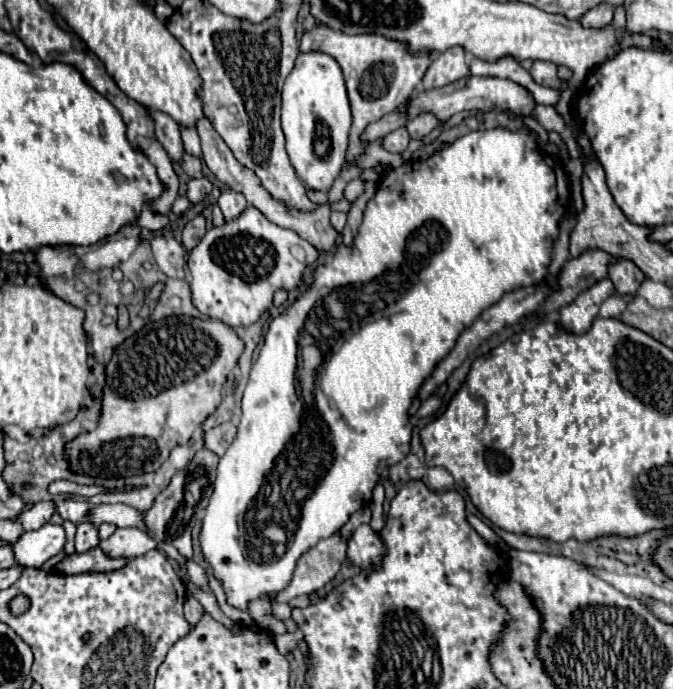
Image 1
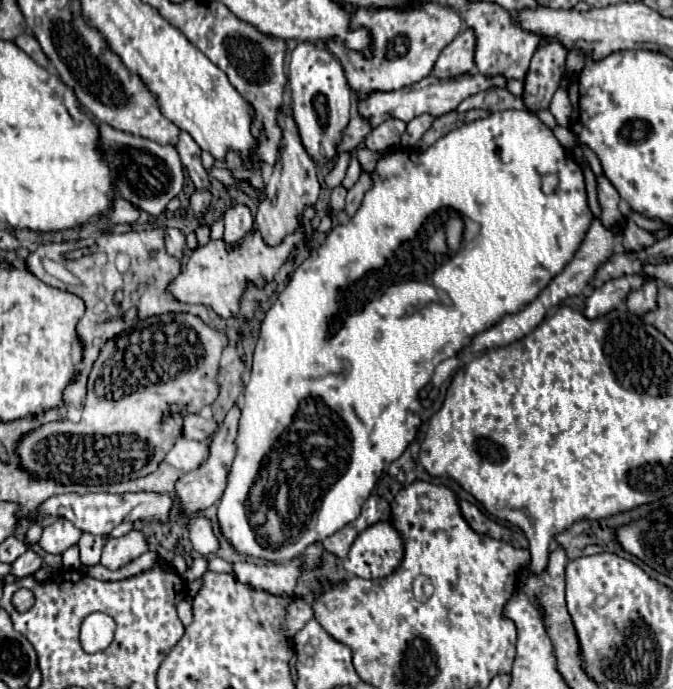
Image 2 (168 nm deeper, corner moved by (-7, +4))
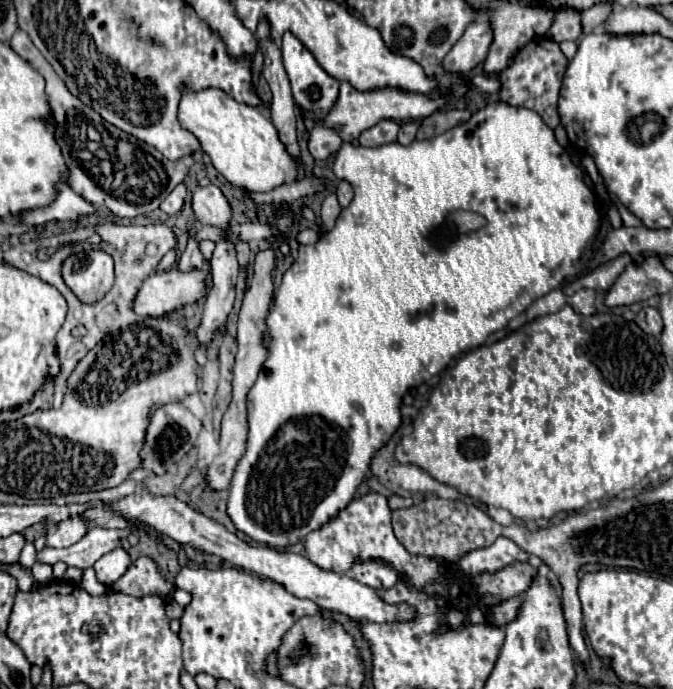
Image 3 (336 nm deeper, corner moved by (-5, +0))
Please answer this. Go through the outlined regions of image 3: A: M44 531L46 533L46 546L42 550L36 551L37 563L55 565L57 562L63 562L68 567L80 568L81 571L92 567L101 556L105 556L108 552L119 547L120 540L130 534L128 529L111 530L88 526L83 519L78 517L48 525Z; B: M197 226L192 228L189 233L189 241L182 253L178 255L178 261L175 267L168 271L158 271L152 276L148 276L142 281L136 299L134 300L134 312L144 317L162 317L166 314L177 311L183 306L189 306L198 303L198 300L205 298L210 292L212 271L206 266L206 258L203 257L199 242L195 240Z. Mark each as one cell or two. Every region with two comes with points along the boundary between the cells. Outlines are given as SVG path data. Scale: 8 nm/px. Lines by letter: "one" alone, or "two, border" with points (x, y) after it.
A: two, border (89, 526), (87, 531), (75, 543), (67, 547), (46, 546)
B: two, border (205, 266), (193, 267), (188, 271), (180, 271), (175, 267)

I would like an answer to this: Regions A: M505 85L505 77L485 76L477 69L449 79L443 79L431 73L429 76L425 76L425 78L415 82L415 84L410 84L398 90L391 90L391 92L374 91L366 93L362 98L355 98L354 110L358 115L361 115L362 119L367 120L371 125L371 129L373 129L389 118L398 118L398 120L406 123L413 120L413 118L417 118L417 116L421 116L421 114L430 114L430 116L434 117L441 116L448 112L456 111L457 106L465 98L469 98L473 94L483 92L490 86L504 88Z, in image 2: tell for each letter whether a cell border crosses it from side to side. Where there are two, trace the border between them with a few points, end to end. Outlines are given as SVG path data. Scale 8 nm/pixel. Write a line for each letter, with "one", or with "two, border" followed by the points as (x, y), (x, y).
A: one

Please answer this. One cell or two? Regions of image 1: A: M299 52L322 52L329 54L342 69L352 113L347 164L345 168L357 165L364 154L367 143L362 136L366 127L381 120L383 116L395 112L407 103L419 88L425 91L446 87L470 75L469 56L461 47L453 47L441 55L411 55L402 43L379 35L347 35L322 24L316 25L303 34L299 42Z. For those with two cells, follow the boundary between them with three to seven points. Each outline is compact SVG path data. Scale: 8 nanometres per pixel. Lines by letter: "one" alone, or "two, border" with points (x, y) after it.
A: two, border (433, 56), (425, 69), (420, 87)

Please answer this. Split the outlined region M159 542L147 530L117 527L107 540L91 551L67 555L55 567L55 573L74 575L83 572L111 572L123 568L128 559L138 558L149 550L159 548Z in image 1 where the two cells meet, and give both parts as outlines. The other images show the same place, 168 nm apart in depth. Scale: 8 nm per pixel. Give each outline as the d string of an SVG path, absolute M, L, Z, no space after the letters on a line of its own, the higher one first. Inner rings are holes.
M136 526L117 527L110 538L99 542L99 547L105 549L109 556L126 559L138 558L149 550L159 548L158 545L159 542L153 538L153 535Z
M95 547L91 551L67 555L55 567L55 573L74 575L83 572L111 572L119 570L128 563L128 559L109 556L102 547Z

